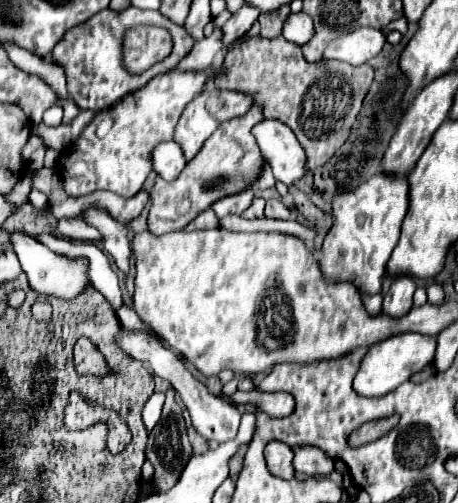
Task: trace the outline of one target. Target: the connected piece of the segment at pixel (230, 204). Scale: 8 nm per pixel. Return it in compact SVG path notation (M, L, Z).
M241 192L241 196L227 196L227 198L221 198L215 202L213 212L217 214L217 218L225 218L229 214L243 214L249 206L251 206L251 200L253 200L253 192Z

